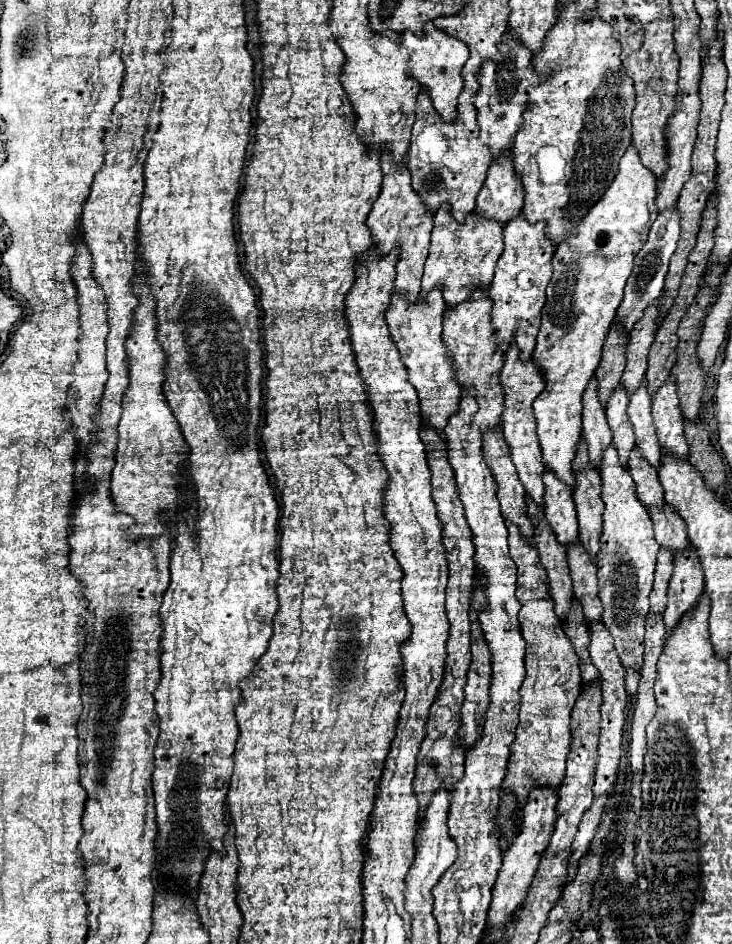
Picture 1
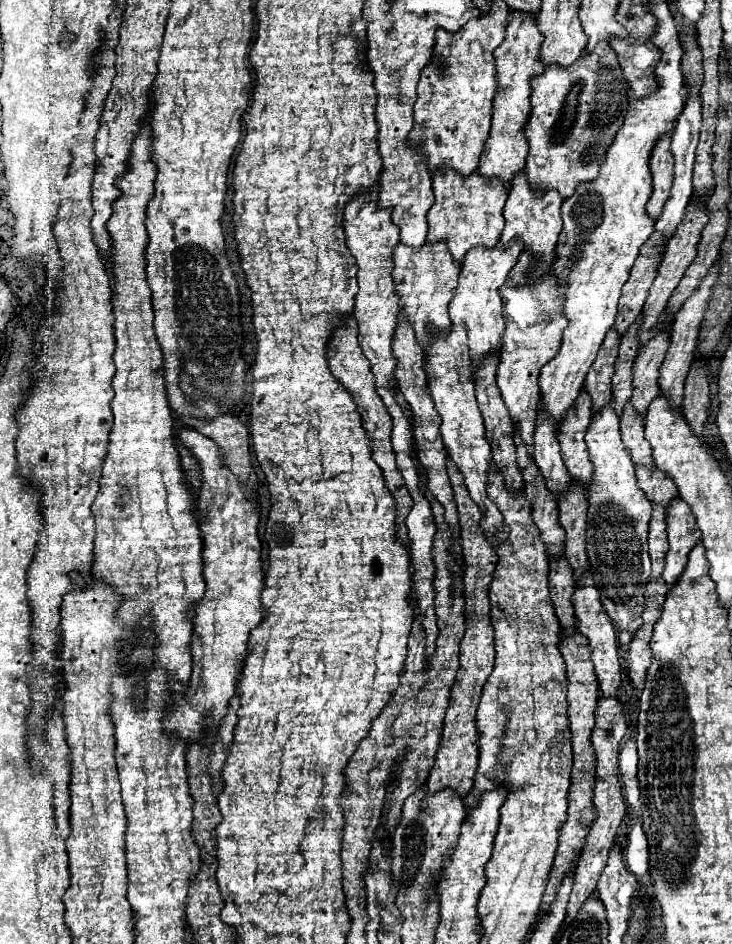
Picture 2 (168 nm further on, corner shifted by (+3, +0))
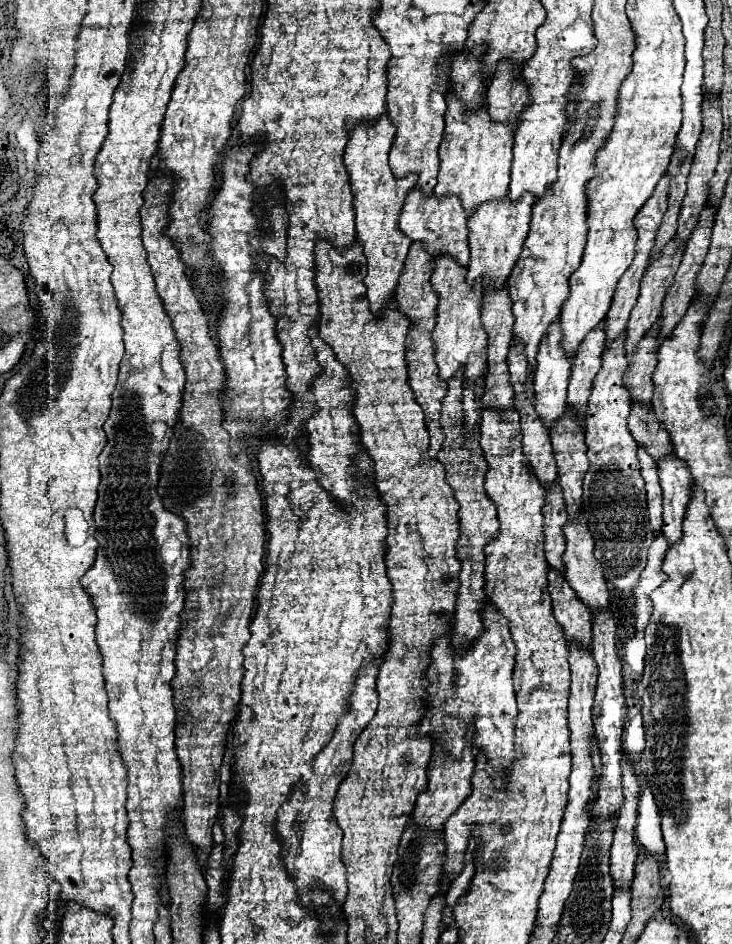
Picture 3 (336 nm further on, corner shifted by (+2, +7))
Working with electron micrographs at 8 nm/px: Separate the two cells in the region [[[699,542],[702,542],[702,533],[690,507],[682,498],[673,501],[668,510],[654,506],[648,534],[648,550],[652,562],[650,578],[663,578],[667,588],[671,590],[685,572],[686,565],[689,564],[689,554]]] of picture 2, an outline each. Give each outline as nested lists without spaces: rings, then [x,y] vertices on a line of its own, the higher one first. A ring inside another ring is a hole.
[[[682,498],[673,501],[666,510],[667,536],[669,551],[665,557],[665,571],[662,578],[670,590],[677,584],[689,564],[689,554],[699,542],[702,542],[702,533],[691,514],[690,507]]]
[[[654,506],[648,534],[648,550],[652,562],[650,578],[662,578],[665,571],[665,557],[669,551],[666,527],[666,510]]]

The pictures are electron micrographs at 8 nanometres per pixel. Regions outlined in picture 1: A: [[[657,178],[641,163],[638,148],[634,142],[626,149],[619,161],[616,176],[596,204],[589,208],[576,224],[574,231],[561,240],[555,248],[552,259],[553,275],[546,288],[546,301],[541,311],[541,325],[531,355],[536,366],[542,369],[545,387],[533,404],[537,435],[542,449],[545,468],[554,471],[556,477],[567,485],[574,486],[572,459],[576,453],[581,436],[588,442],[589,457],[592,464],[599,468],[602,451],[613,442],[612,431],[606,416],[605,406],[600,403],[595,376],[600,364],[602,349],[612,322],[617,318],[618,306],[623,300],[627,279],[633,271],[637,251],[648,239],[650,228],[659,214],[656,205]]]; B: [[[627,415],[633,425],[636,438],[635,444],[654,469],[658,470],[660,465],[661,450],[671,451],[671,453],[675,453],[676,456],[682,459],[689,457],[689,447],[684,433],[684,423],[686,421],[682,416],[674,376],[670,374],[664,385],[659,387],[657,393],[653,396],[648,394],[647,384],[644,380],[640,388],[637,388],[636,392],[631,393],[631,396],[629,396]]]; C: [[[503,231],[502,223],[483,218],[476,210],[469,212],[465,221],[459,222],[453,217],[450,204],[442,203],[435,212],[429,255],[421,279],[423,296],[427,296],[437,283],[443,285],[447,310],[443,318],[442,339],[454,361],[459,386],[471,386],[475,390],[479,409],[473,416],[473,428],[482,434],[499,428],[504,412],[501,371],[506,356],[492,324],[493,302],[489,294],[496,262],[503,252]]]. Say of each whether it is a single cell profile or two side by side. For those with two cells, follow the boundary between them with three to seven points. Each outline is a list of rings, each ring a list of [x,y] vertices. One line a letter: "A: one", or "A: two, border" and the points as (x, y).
A: two, border (594, 376), (585, 386), (581, 396), (582, 435)
B: two, border (651, 396), (650, 412), (655, 426), (657, 441), (661, 449)
C: two, border (488, 288), (476, 286), (464, 300), (447, 308)

